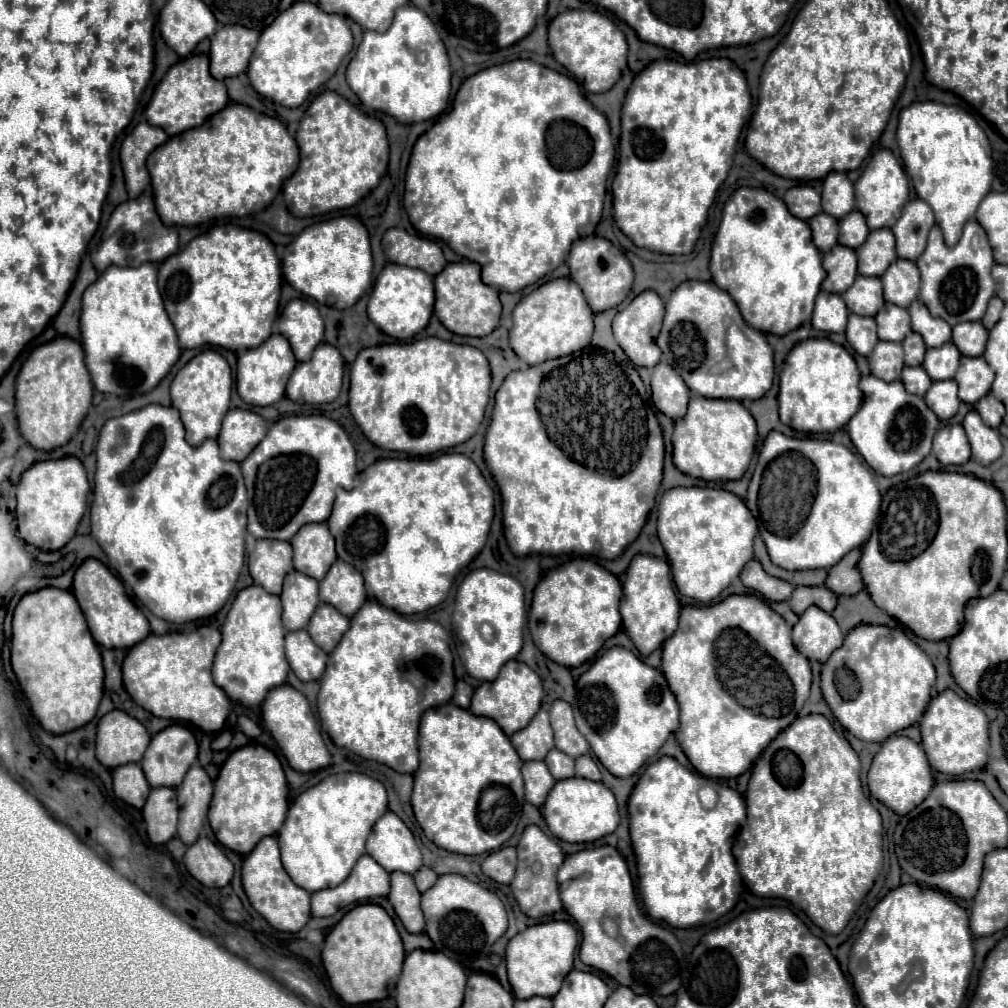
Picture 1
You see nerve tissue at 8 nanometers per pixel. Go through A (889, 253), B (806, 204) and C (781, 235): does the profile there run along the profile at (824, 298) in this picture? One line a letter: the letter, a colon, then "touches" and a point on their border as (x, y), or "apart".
A: apart
B: apart
C: touches (813, 306)

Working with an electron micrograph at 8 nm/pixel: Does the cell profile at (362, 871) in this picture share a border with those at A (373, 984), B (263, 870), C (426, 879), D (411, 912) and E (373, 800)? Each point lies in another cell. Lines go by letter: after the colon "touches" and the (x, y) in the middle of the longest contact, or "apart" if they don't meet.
A: touches (359, 903)
B: touches (310, 905)
C: apart
D: touches (390, 884)
E: touches (343, 880)

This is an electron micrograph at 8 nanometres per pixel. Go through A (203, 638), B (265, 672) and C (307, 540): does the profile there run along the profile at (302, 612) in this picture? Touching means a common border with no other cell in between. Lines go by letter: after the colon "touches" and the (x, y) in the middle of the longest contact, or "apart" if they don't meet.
A: apart
B: touches (280, 615)
C: touches (305, 574)

